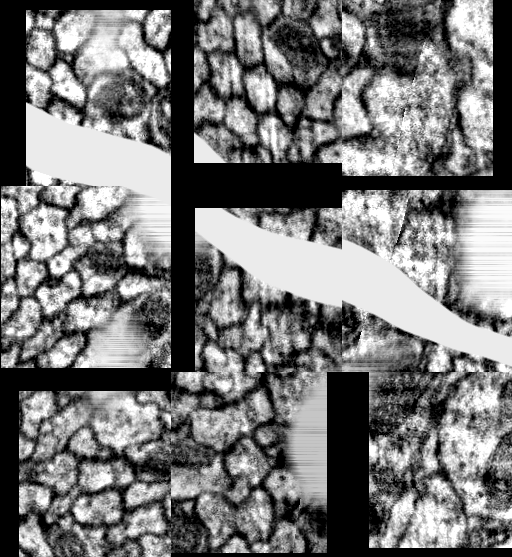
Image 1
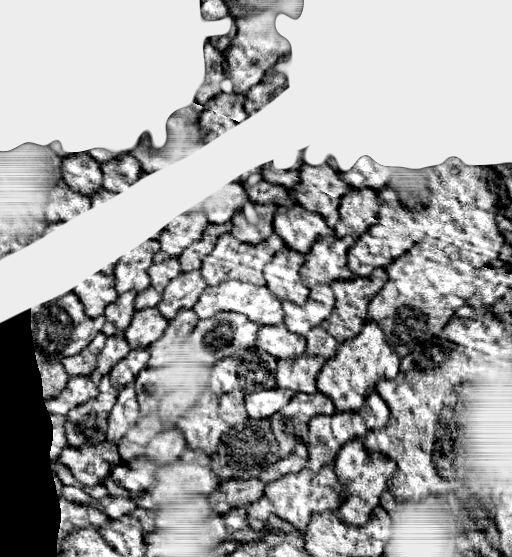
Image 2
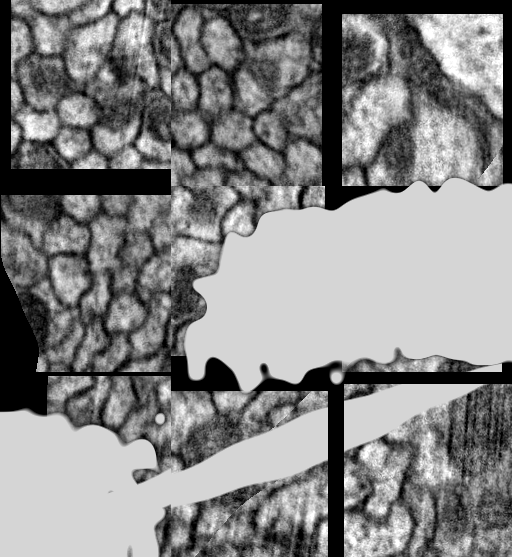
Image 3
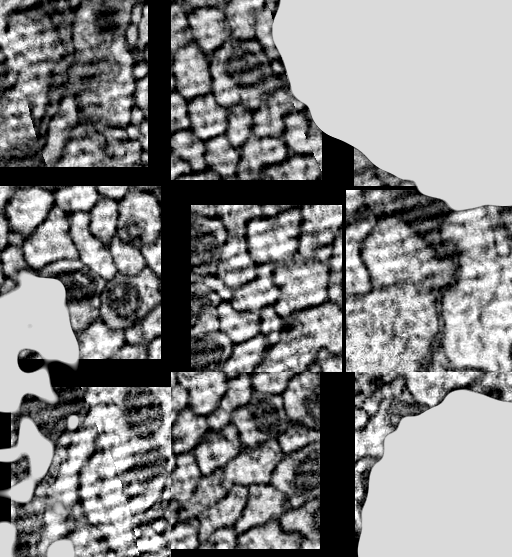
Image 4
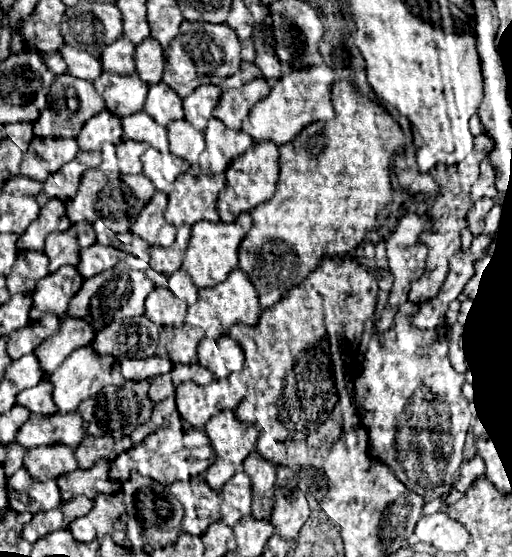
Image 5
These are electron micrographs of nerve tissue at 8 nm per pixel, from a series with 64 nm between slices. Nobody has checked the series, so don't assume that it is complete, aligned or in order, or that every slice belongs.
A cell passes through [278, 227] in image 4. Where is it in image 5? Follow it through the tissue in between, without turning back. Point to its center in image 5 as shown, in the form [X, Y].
[194, 199]

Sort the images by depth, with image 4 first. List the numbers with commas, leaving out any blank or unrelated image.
4, 1, 5, 3, 2

